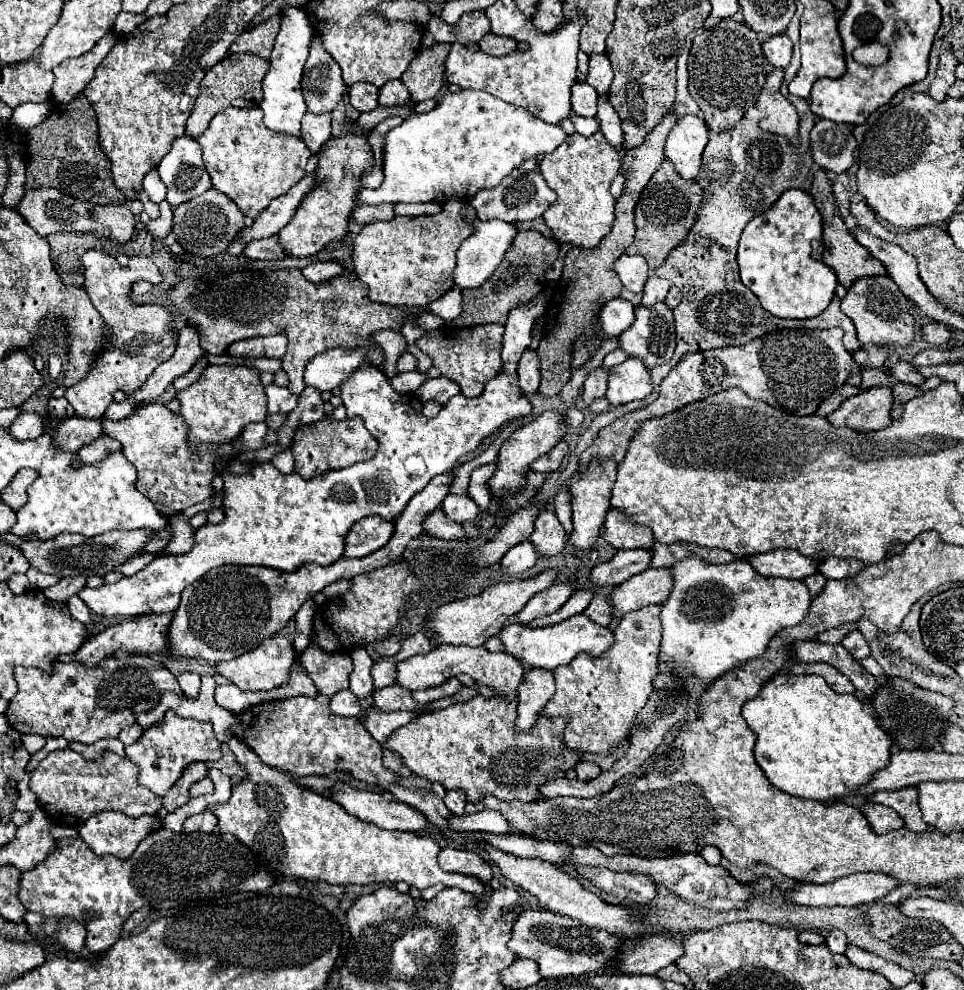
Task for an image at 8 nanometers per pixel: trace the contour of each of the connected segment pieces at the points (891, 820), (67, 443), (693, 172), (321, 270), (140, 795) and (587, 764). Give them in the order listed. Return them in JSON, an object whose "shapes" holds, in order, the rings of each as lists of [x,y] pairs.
{"shapes":[[[[867,803],[861,809],[861,813],[865,813],[869,825],[879,835],[889,833],[889,831],[895,831],[895,829],[901,829],[905,825],[905,821],[893,809],[885,807],[885,805],[879,805],[879,803]]],[[[69,417],[61,423],[47,421],[47,431],[53,431],[55,443],[67,451],[79,451],[83,445],[105,435],[101,419],[89,421],[81,417]]],[[[685,115],[671,129],[665,143],[665,157],[673,161],[677,173],[683,179],[695,179],[701,167],[701,153],[709,141],[709,129],[705,119],[697,115]]],[[[317,261],[317,263],[311,263],[303,269],[303,275],[305,279],[313,281],[313,283],[321,283],[321,281],[327,281],[327,279],[333,279],[337,275],[343,273],[343,265],[337,263],[337,261]]],[[[71,749],[51,751],[39,767],[33,771],[29,789],[37,795],[39,807],[53,819],[53,823],[65,823],[67,827],[79,827],[89,817],[101,811],[121,811],[129,817],[155,815],[163,803],[161,797],[145,789],[137,781],[139,769],[127,757],[119,757],[105,751],[97,761],[87,761]]],[[[579,761],[579,763],[575,765],[575,773],[577,773],[577,779],[589,781],[589,779],[595,779],[595,777],[601,773],[601,769],[599,769],[597,763],[591,763],[591,761]]]]}

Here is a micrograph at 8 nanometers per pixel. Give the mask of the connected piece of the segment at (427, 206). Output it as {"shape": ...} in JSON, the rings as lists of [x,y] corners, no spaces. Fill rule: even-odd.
{"shape":[[[417,203],[417,205],[395,205],[395,215],[419,217],[419,215],[435,215],[439,211],[439,203]]]}

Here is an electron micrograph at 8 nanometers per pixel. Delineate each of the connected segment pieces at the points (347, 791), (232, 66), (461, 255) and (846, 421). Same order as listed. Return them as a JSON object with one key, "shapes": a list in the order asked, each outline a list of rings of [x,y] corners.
{"shapes":[[[[343,781],[335,783],[329,799],[339,803],[349,815],[373,823],[379,829],[421,831],[427,825],[427,819],[417,809],[401,801],[385,801],[379,793],[355,789]]],[[[237,53],[237,55],[227,55],[221,59],[217,65],[213,65],[209,71],[205,71],[205,77],[201,81],[201,93],[195,101],[195,107],[191,111],[191,117],[187,119],[187,135],[199,137],[211,123],[211,119],[223,111],[225,107],[259,107],[263,99],[263,89],[261,81],[265,73],[269,71],[269,61],[257,57],[255,53]]],[[[465,203],[465,207],[461,209],[461,215],[463,215],[463,221],[469,227],[473,227],[473,233],[457,249],[457,267],[453,271],[453,281],[459,289],[473,289],[473,287],[483,285],[495,273],[495,269],[503,261],[507,249],[513,245],[513,239],[519,233],[519,229],[517,229],[517,225],[499,221],[499,219],[481,221],[469,203]]],[[[869,387],[859,395],[845,399],[827,421],[833,427],[849,427],[853,431],[879,431],[893,423],[891,407],[893,393],[889,387]]]]}

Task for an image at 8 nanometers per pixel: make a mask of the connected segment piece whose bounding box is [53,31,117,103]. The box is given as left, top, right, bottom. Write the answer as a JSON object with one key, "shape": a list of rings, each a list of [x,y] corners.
{"shape":[[[109,31],[109,35],[99,39],[87,55],[81,55],[79,59],[67,59],[61,65],[57,65],[53,69],[53,75],[55,75],[53,99],[59,103],[67,103],[75,99],[83,91],[87,81],[95,75],[95,67],[101,63],[107,51],[115,45],[115,41],[117,41],[115,33]]]}

